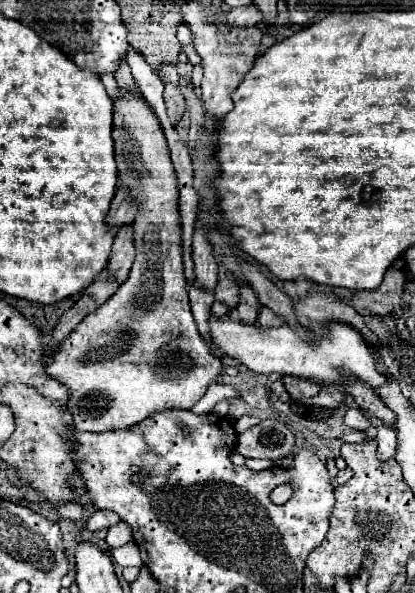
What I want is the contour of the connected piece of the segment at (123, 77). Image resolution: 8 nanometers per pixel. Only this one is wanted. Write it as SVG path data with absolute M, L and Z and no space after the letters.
M122 63L122 67L114 73L114 79L116 79L116 83L118 83L122 89L128 89L128 91L134 91L134 95L140 95L140 91L136 89L134 77L132 77L132 73L130 73L128 63Z

